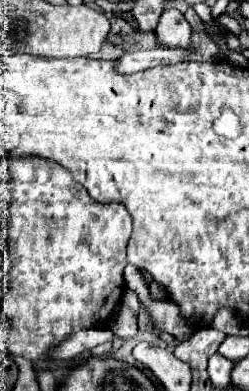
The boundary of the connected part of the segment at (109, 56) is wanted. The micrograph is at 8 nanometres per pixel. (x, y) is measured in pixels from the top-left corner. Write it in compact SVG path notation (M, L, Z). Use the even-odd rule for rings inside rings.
M105 42L105 46L95 54L99 60L115 60L115 58L121 58L121 54L123 54L125 50L121 48L121 46L115 46L115 44L111 44L111 42Z

